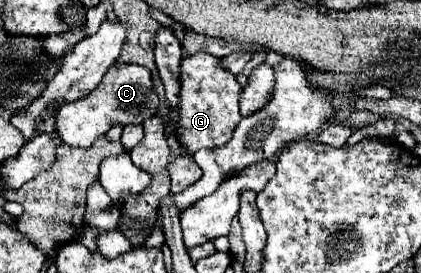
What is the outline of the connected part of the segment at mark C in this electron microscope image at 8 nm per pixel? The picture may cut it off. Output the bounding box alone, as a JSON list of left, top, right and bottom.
[56,65,158,147]

